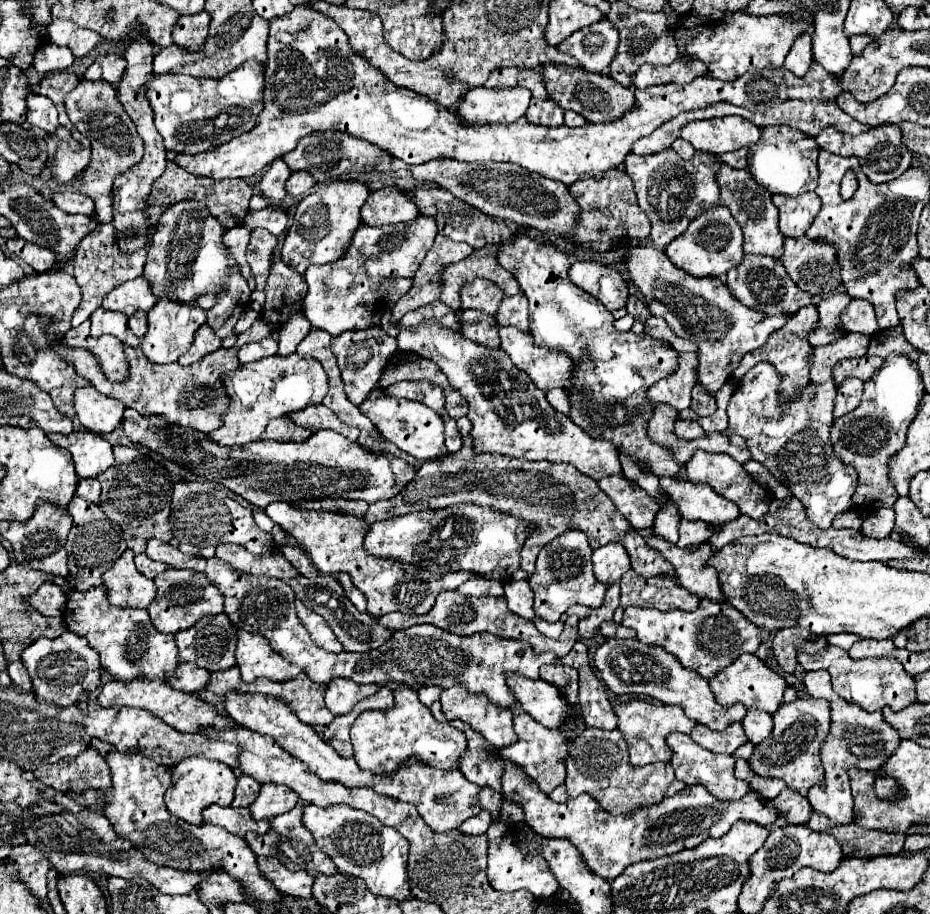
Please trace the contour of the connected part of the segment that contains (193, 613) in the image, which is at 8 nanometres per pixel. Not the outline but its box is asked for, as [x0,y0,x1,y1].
[148,569,224,633]

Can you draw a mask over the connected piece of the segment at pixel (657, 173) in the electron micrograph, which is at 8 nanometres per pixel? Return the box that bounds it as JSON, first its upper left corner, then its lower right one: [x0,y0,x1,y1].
[624,149,718,247]

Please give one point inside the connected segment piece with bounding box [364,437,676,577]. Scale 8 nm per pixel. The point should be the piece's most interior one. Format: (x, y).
(553, 497)

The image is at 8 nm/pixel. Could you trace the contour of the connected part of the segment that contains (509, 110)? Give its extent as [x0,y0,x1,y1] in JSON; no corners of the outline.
[458,87,530,123]

